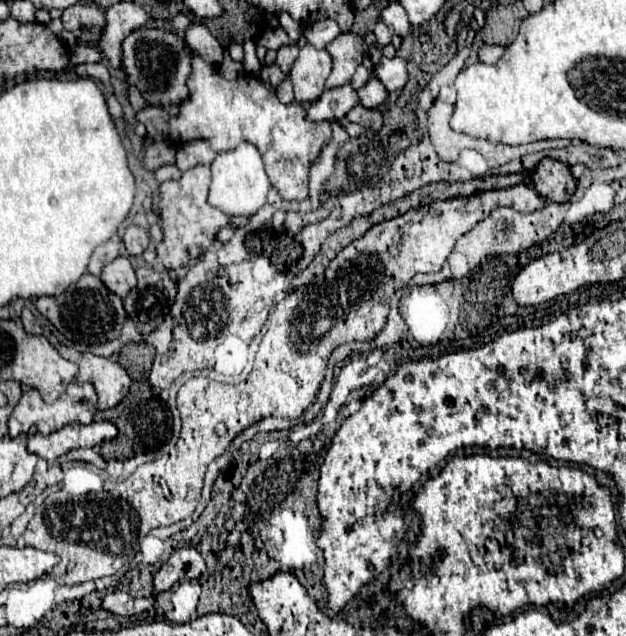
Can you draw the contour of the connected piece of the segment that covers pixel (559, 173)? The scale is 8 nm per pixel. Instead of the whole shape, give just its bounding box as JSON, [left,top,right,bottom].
[532,159,576,203]

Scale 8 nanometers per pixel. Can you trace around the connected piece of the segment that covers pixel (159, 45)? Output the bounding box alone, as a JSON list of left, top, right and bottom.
[122,29,190,105]

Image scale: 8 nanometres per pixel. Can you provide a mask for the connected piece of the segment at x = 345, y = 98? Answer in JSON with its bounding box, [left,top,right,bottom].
[308,85,356,121]

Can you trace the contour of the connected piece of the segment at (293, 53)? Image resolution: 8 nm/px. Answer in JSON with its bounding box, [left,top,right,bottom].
[276,45,298,73]

